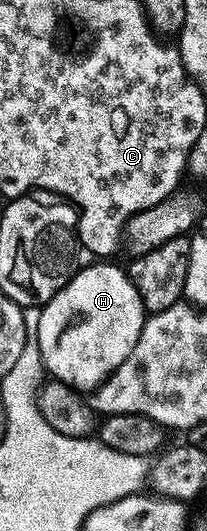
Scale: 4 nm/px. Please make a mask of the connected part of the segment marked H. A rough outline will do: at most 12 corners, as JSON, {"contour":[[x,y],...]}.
{"contour":[[95,264],[39,310],[43,369],[94,392],[141,336],[126,269]]}

